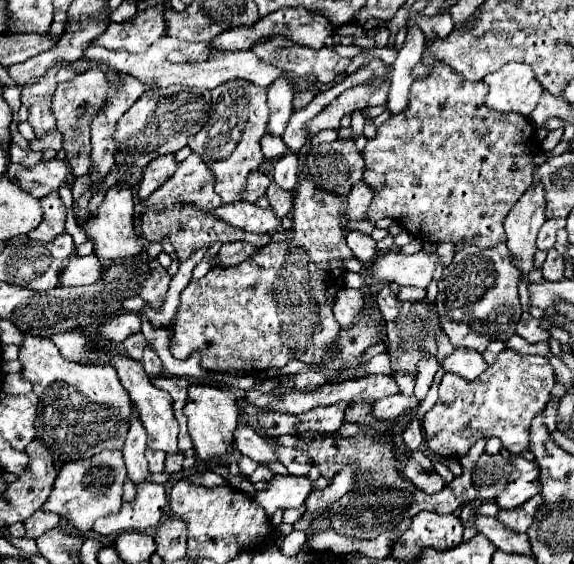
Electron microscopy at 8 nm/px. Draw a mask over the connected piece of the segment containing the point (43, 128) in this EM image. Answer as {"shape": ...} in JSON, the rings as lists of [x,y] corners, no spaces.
{"shape":[[[39,77],[33,85],[29,85],[29,91],[21,91],[23,103],[29,105],[29,125],[37,137],[45,137],[49,131],[57,129],[51,113],[51,97],[55,87],[57,81],[45,81],[45,77]]]}

